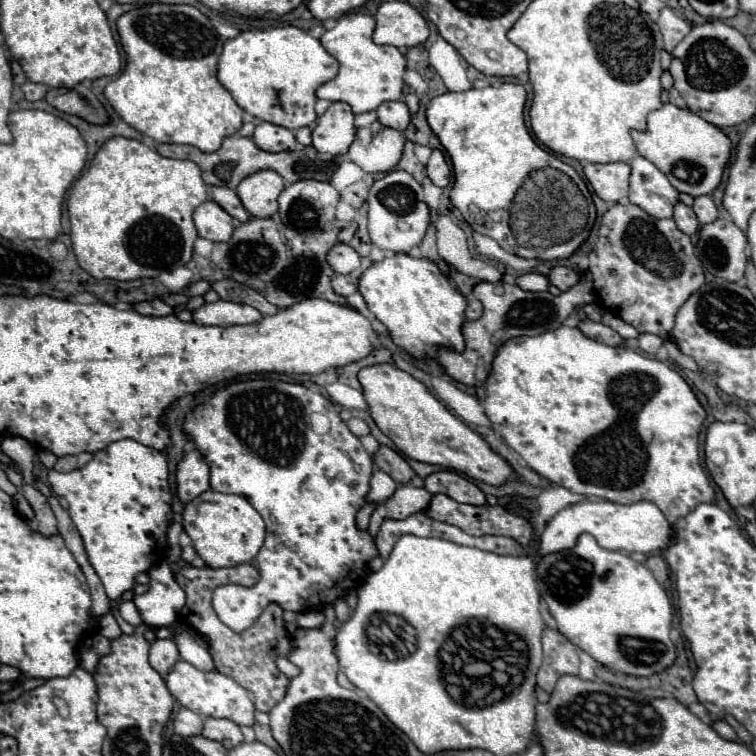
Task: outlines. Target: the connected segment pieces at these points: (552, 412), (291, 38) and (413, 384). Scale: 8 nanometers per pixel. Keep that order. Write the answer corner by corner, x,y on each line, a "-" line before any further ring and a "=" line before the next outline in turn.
561,326
559,330
549,330
539,336
519,336
499,346
495,354
495,368
491,366
491,374
487,378
487,396
483,404
485,404
485,414
491,420
493,430
497,430
505,438
505,442
529,464
531,470
535,470
537,474
541,474
543,478
555,484
561,484
563,488
575,494
583,494
587,498
597,496
597,498
605,498
605,500
619,502
619,504
649,500
659,506
659,510
665,514
669,522
677,522
679,518
687,516
691,510
695,510
697,504
715,502
715,490
711,486
711,480
705,468
701,468
704,466
700,457
699,432
707,418
707,412
701,406
695,392
691,390
691,386
685,382
685,378
661,360
643,356
631,348
623,348
623,346
613,348
613,346
601,344
593,338
587,338
579,328
569,328
569,326
=
283,26
271,30
247,30
227,40
219,58
219,82
231,92
233,100
251,116
297,130
311,126
315,114
315,90
337,76
339,62
309,32
=
375,364
359,370
357,378
363,386
363,396
367,400
371,418
405,456
419,462
445,466
449,470
461,472
473,480
481,480
493,486
499,486
507,478
513,478
511,466
501,456
497,456
477,432
473,432
459,418
455,418
411,374
399,370
393,364

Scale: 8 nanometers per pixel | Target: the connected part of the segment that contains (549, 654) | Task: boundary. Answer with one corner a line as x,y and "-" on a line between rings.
543,630
543,664
537,672
537,686
547,694
553,692
555,682
565,674
579,672
577,646
569,642
559,630

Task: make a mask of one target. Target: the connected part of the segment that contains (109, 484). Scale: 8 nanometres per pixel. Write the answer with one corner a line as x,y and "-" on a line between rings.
131,438
113,442
111,446
93,454
91,462
83,468
61,474
49,470
49,486
57,496
67,498
69,502
69,516
75,522
85,552
89,556
91,566
95,568
97,576
103,582
103,588
111,600
117,600
125,590
135,586
135,576
139,572
151,570
151,566
159,564
165,558
167,550
167,530
173,522
173,494
169,488
169,466
161,452
151,450

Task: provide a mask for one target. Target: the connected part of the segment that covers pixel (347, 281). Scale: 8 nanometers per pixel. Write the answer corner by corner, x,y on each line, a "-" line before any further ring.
335,274
333,276
333,288
337,294
341,296
349,296
353,292
357,292
357,282
351,276
343,276
343,274

